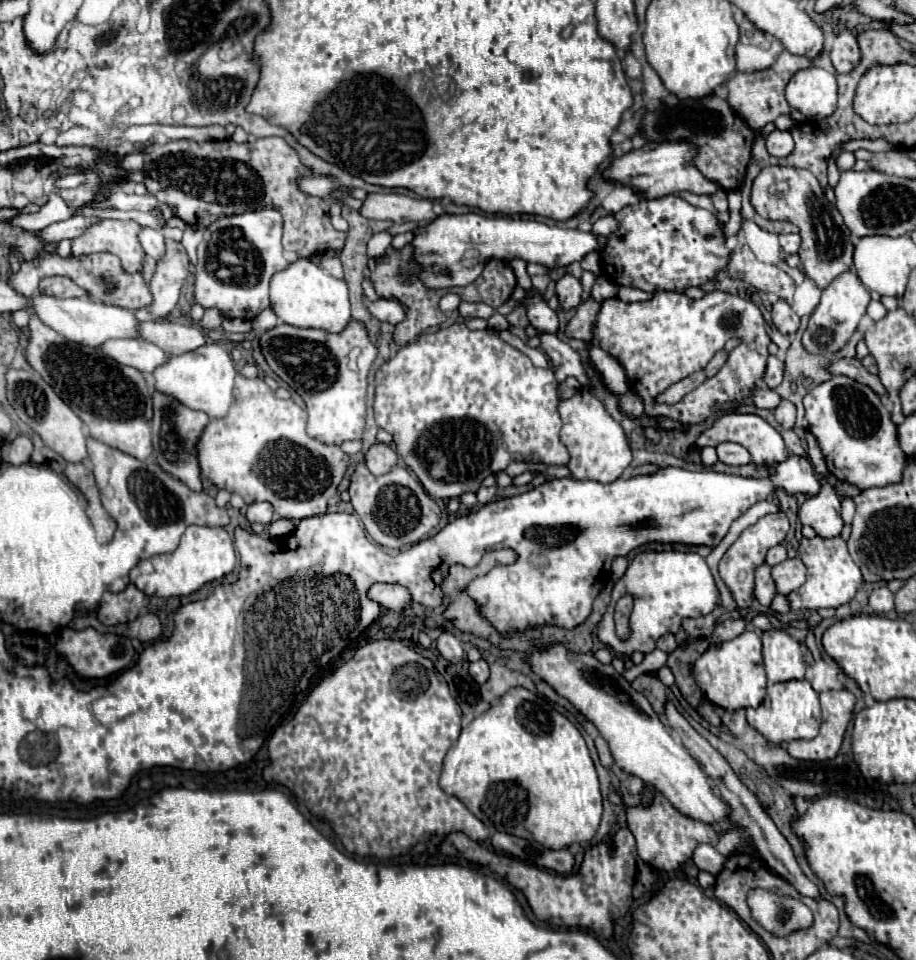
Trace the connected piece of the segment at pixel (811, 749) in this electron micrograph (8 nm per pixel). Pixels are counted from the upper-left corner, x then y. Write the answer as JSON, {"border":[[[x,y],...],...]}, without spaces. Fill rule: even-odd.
{"border":[[[827,690],[819,694],[823,724],[815,738],[793,740],[787,744],[787,752],[799,760],[831,760],[841,748],[843,734],[853,716],[855,696],[849,690]]]}

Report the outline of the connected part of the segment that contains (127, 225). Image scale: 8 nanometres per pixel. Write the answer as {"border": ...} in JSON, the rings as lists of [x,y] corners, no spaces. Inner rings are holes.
{"border":[[[103,218],[71,240],[71,256],[81,258],[97,252],[111,252],[121,258],[123,272],[141,272],[145,252],[139,244],[141,224],[135,220]]]}

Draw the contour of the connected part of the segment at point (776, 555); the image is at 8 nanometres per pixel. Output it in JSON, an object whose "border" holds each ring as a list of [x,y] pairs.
{"border":[[[783,544],[773,546],[773,548],[767,552],[767,564],[769,564],[769,566],[775,566],[775,564],[783,562],[785,558],[787,558],[787,548],[785,548]]]}

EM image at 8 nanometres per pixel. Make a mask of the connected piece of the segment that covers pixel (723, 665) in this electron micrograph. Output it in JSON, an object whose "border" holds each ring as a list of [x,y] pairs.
{"border":[[[745,630],[743,634],[739,634],[729,642],[711,646],[705,654],[697,658],[693,666],[693,678],[713,704],[729,712],[749,706],[757,708],[757,704],[761,704],[761,700],[765,698],[765,686],[767,686],[763,656],[761,656],[761,638],[755,632]]]}

